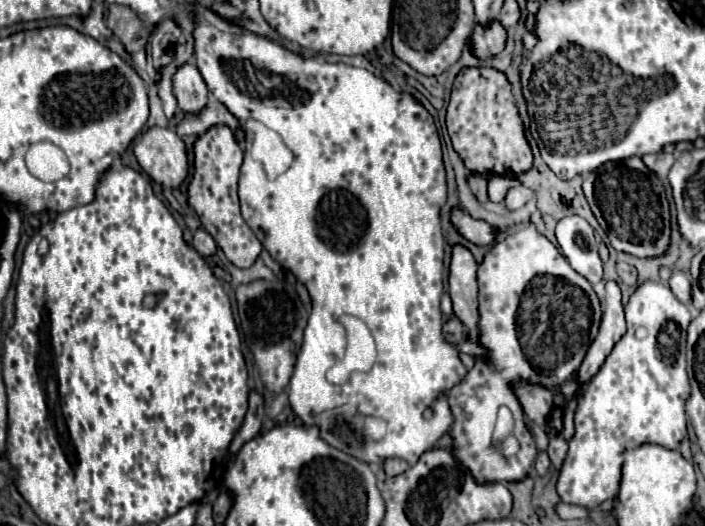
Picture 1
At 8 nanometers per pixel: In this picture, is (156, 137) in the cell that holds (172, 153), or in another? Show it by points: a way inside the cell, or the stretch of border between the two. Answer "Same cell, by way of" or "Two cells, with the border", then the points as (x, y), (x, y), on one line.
Same cell, by way of (165, 144)

